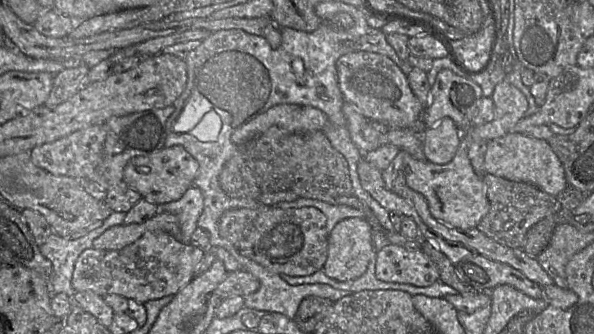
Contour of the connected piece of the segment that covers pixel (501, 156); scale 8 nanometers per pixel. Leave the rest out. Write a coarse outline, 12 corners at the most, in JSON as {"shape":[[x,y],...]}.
{"shape":[[508,132],[487,142],[484,172],[556,197],[567,184],[548,141]]}

